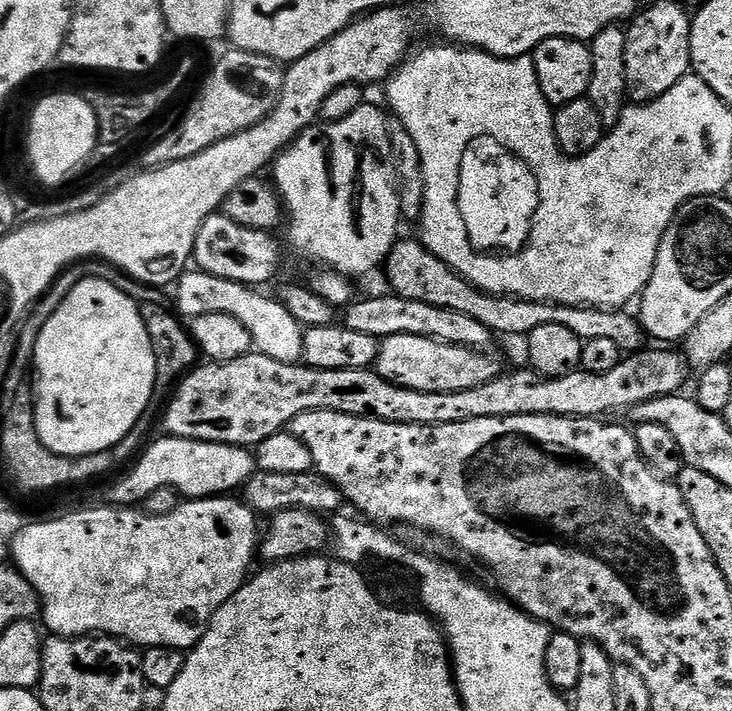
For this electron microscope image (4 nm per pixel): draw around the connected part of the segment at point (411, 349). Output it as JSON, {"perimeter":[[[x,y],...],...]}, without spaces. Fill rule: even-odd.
{"perimeter":[[[394,334],[381,340],[374,365],[374,371],[391,384],[434,394],[474,390],[474,386],[486,386],[486,382],[498,378],[505,368],[506,365],[492,350],[454,346],[434,338],[422,338],[418,334]]]}

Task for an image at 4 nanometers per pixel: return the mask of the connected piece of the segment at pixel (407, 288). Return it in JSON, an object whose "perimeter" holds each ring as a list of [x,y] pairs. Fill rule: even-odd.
{"perimeter":[[[397,239],[392,252],[387,258],[388,284],[395,295],[426,302],[430,306],[438,306],[446,310],[458,310],[462,314],[470,314],[477,322],[482,322],[497,337],[520,336],[528,337],[538,326],[566,326],[580,340],[590,338],[610,338],[620,347],[621,353],[639,352],[645,347],[646,333],[639,319],[628,310],[611,308],[587,308],[581,304],[547,304],[533,300],[518,300],[515,296],[496,296],[493,292],[482,292],[468,283],[464,277],[442,258],[434,255],[419,239]]]}

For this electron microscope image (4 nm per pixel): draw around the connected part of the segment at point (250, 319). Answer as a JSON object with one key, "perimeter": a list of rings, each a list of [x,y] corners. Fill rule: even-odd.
{"perimeter":[[[199,270],[185,271],[176,281],[174,288],[175,291],[178,290],[176,308],[183,317],[193,320],[202,314],[230,314],[231,317],[238,318],[242,326],[249,330],[253,349],[259,355],[287,364],[299,364],[303,361],[305,329],[291,317],[279,299],[264,296],[251,285],[218,278],[214,274]]]}

